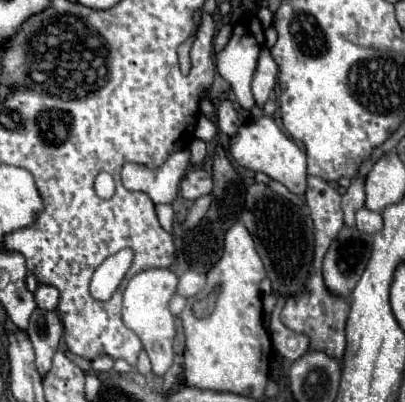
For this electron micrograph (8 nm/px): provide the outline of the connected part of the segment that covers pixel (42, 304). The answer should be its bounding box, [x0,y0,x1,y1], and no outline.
[36,285,58,309]

